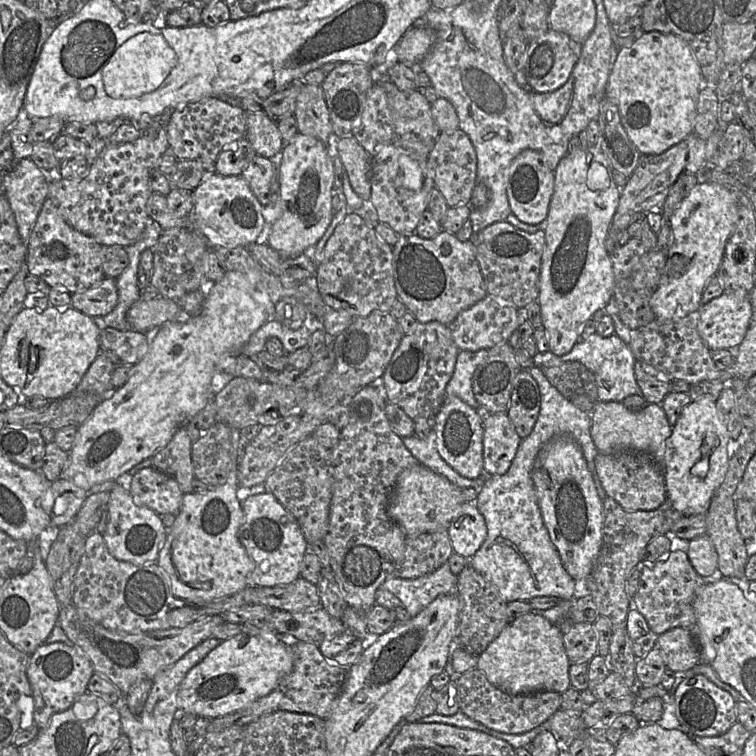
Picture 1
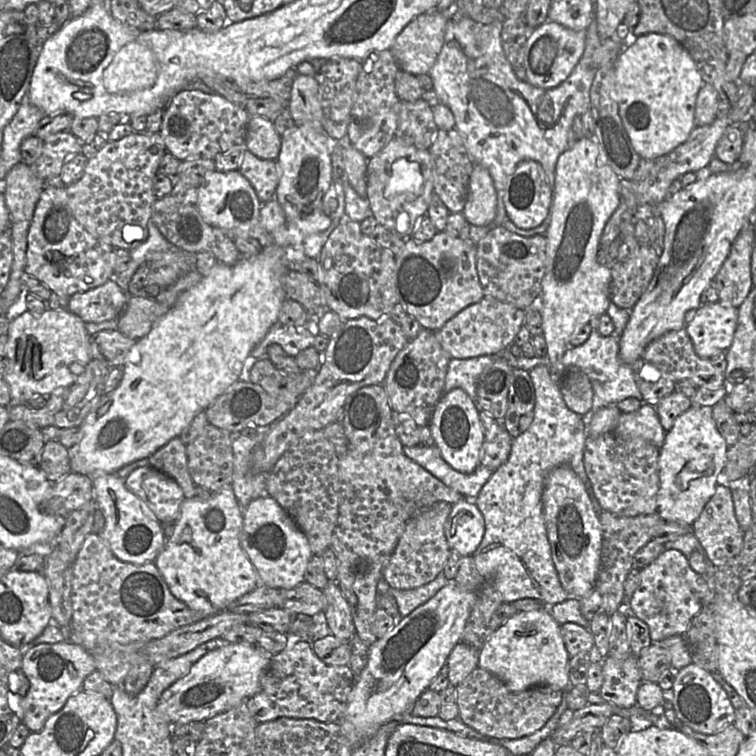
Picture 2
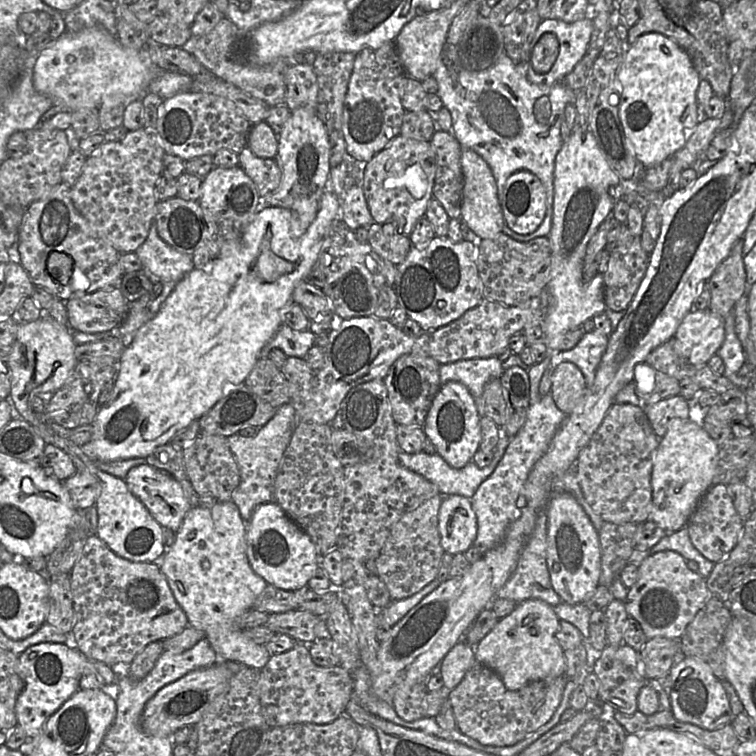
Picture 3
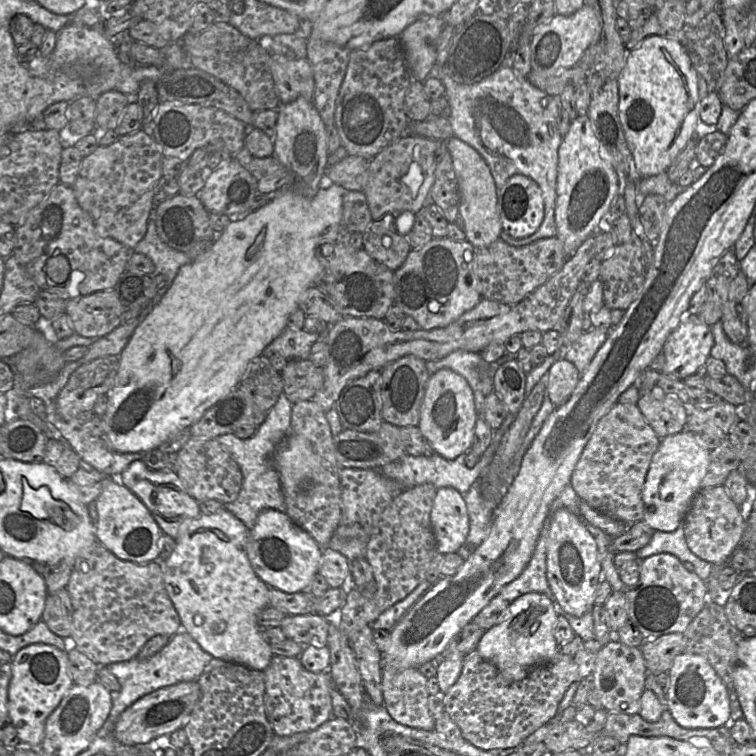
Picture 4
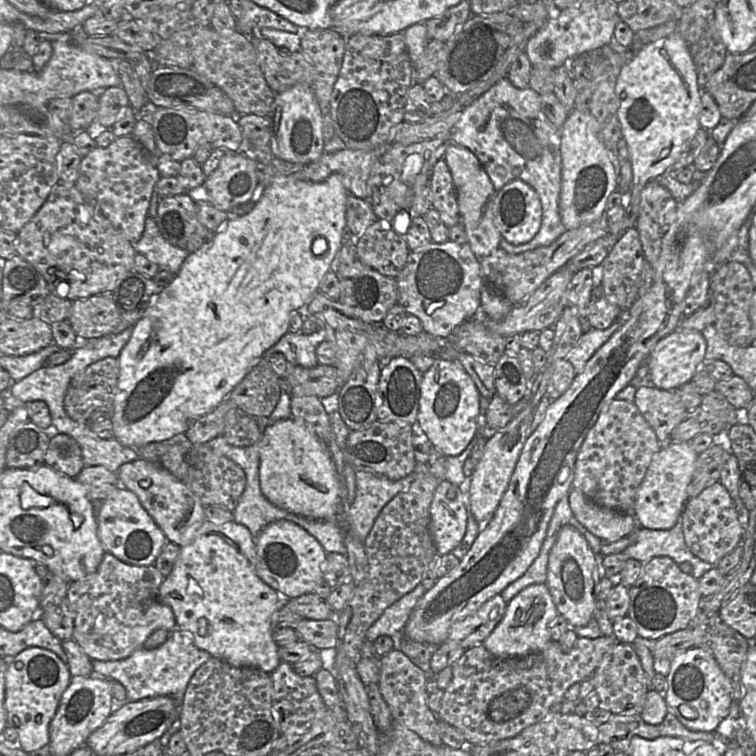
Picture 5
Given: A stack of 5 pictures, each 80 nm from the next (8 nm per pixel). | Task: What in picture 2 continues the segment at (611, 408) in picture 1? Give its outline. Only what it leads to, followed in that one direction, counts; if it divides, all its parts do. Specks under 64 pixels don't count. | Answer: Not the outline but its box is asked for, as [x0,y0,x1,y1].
[586,403,666,448]

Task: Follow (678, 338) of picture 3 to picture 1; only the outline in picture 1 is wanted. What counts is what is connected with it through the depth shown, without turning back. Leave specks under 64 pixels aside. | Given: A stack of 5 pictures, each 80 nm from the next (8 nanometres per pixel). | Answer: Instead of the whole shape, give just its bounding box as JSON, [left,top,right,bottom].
[697,290,752,351]

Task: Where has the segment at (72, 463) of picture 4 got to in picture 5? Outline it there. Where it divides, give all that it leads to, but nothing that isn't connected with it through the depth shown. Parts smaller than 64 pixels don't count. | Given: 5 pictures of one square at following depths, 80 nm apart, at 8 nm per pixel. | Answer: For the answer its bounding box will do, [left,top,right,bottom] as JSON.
[45,433,85,478]

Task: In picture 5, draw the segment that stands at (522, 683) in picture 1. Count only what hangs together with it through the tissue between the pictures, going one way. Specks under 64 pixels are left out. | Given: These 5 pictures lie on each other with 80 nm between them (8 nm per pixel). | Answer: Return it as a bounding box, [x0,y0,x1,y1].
[482,584,557,657]

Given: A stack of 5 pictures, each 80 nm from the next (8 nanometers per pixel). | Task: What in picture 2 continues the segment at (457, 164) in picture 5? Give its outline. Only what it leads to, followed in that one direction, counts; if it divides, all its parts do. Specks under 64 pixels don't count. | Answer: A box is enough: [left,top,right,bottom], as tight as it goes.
[462,164,497,226]

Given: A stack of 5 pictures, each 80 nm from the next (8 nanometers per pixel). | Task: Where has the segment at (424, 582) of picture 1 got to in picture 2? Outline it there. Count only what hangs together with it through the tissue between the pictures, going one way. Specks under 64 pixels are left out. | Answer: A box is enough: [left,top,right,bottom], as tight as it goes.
[389,573,455,622]

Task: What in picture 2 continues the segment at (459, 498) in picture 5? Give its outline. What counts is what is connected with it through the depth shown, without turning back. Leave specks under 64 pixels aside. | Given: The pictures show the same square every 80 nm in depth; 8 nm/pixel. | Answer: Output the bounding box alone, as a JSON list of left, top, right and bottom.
[444,499,485,556]

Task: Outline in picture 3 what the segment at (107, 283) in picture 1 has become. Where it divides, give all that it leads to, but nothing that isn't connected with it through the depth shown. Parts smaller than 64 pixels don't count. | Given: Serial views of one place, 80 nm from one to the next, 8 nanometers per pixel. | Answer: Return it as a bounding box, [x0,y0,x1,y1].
[65,286,129,333]

